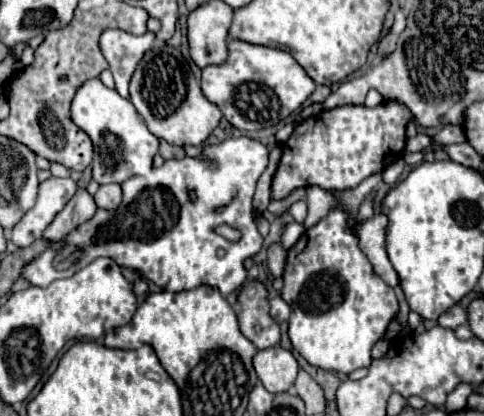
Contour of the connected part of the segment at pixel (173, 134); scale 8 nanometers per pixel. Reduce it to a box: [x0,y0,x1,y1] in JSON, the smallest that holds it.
[131,46,223,146]

